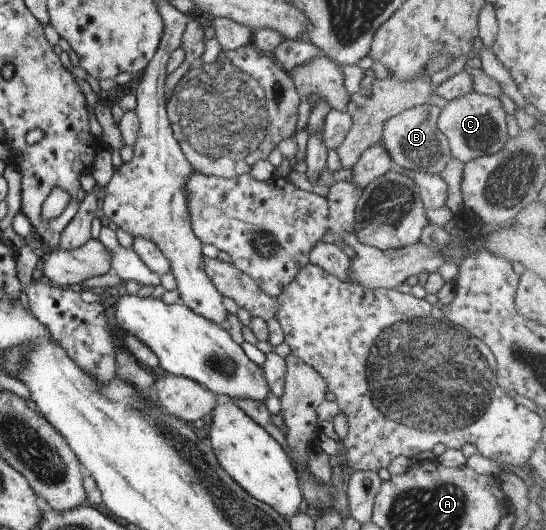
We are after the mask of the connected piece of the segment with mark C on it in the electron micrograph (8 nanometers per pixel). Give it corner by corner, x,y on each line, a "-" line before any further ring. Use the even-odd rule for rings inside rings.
474,91
445,103
445,107
440,109
436,126
445,136
450,151
449,156
466,164
483,155
499,153
499,149
510,138
507,135
506,116
496,97

